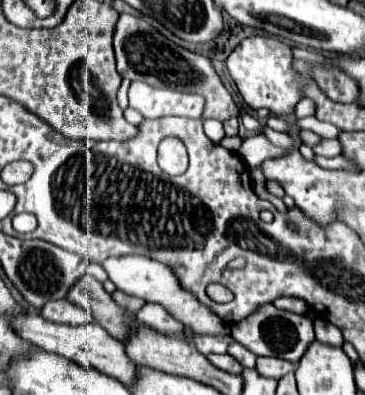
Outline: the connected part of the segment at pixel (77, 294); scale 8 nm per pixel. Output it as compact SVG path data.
M84 275L74 287L72 293L68 293L68 299L80 307L86 309L86 305L92 309L96 323L104 327L114 339L128 341L140 327L146 327L136 313L120 307L112 295L108 295L100 281L94 277Z

